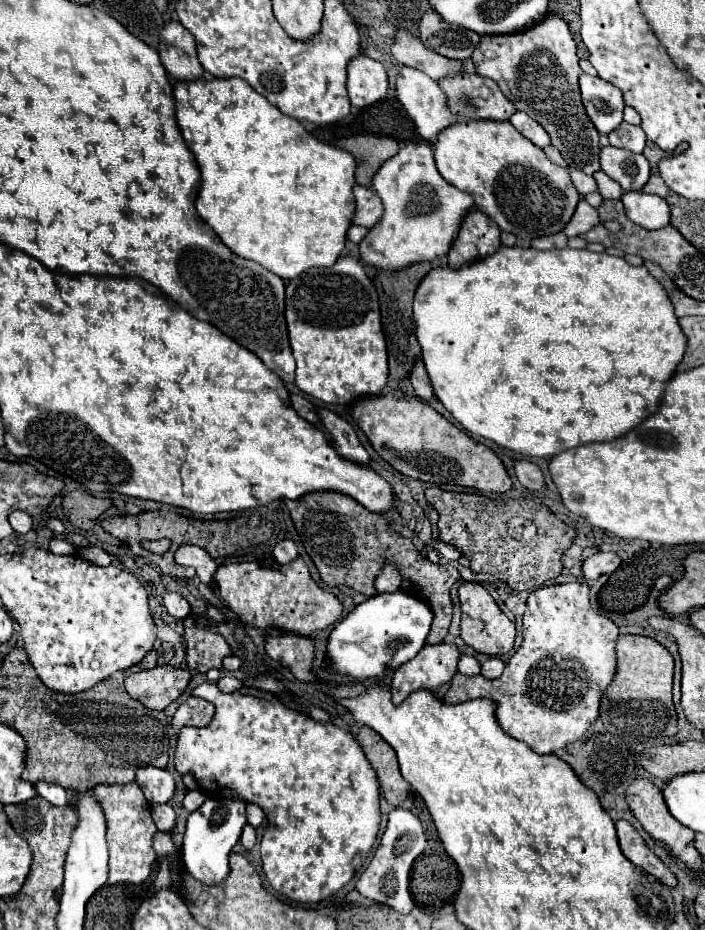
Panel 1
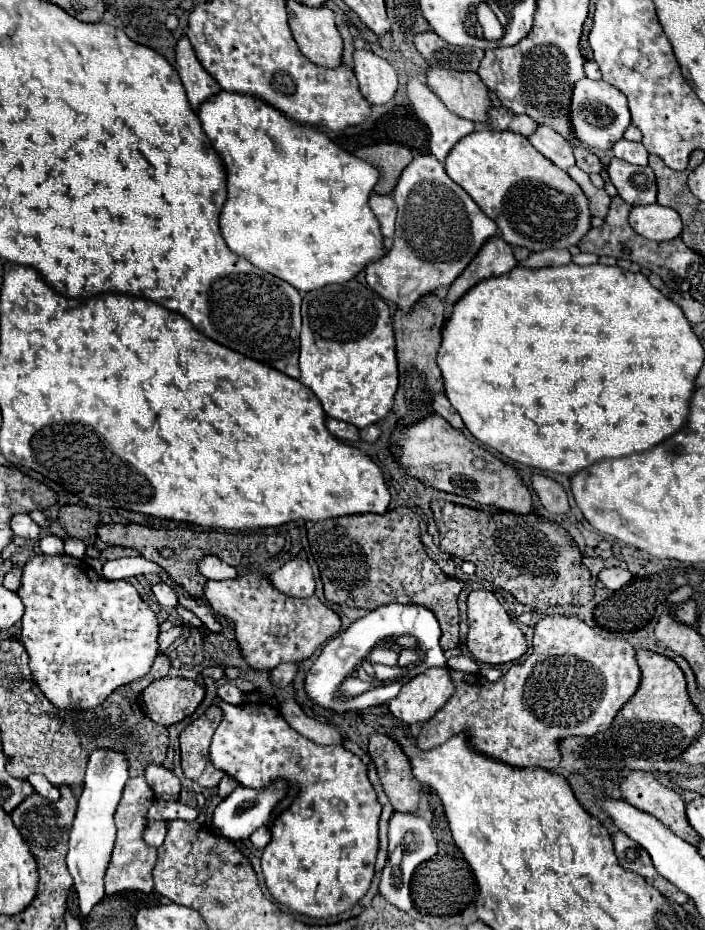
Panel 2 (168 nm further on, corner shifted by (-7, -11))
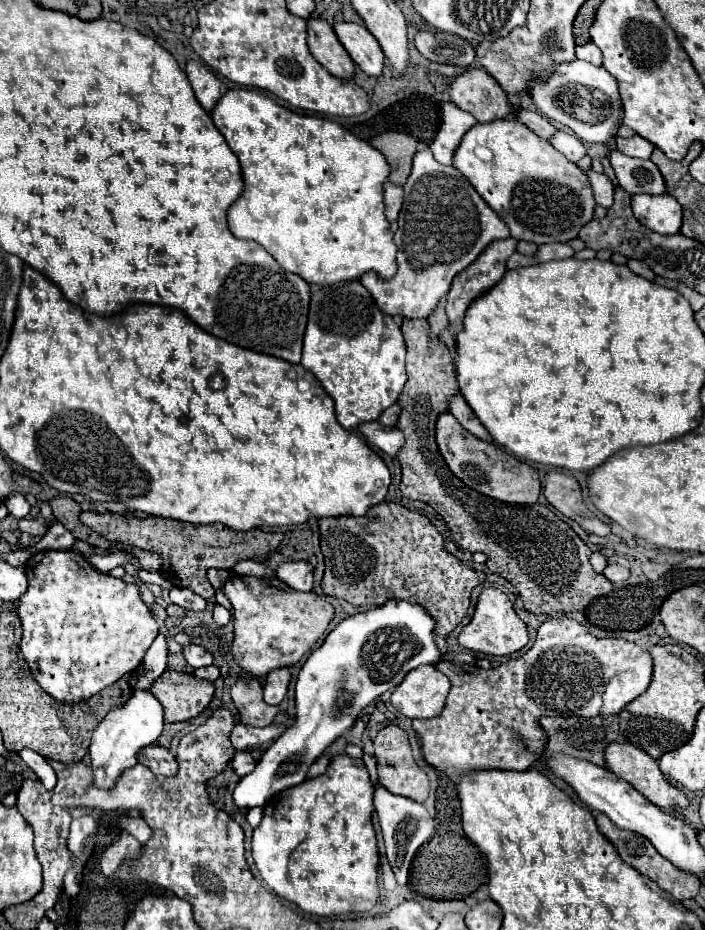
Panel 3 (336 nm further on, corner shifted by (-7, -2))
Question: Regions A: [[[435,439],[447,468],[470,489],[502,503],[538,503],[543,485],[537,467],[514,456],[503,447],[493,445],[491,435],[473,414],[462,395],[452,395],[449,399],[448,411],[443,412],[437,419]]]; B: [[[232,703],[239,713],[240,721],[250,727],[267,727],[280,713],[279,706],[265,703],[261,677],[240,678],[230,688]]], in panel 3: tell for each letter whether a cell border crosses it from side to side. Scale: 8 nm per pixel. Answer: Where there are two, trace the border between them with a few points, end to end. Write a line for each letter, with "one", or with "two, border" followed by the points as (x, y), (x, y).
A: two, border (448, 412), (470, 432), (483, 440), (492, 442)
B: one

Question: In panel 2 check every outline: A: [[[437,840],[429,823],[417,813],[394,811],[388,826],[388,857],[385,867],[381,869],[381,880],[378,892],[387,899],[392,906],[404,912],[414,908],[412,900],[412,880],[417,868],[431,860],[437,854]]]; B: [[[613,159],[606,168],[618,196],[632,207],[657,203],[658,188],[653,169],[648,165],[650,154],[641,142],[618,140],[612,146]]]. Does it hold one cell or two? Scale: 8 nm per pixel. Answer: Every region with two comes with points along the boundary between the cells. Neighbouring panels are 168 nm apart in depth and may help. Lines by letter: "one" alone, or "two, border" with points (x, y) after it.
A: one
B: two, border (614, 157), (637, 165), (647, 165)

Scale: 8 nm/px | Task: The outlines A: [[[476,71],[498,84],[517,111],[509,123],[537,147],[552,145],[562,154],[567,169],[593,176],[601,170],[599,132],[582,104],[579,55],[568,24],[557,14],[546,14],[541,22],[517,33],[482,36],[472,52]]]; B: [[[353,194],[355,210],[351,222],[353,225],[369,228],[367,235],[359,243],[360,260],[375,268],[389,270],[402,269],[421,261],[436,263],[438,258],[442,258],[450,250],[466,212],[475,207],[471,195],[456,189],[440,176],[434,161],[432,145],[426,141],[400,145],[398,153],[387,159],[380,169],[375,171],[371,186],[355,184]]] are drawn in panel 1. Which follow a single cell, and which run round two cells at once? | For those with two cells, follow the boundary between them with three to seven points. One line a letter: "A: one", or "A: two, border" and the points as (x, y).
A: two, border (517, 111), (521, 110), (532, 117), (549, 136), (551, 144)
B: two, border (370, 187), (381, 201), (382, 213), (369, 228)

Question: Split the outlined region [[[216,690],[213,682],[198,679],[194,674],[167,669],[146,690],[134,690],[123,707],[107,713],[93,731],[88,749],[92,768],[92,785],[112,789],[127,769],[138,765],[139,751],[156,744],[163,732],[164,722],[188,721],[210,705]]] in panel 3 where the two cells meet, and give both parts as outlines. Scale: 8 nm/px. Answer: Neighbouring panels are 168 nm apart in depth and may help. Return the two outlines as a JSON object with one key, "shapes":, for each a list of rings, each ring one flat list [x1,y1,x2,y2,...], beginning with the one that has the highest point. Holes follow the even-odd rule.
{"shapes":[[[173,669,162,672,162,675,157,677,149,688,146,688,146,691,156,696,157,702,161,703,164,709,164,722,188,721,197,717,210,705,215,690,213,682,198,679,194,674,174,671]],[[134,690,123,707,118,707,107,713,105,719,93,731,88,749,92,768,92,785,98,789,112,789,119,777,127,769,138,765,139,751,148,745,156,744,164,727,164,709,157,702,156,696,146,690]]]}

